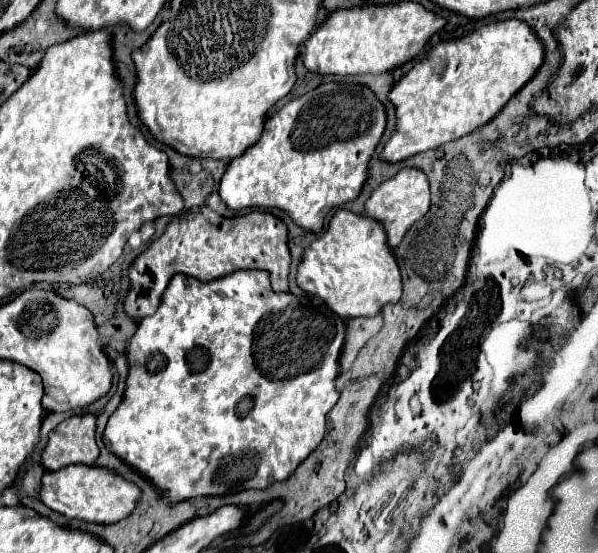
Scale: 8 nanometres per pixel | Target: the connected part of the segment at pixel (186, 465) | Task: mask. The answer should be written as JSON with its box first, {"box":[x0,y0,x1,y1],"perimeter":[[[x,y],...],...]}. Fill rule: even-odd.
{"box":[104,270,344,506],"perimeter":[[[238,270],[236,274],[228,274],[220,280],[200,282],[190,276],[176,274],[162,300],[158,310],[152,316],[146,316],[138,322],[134,336],[128,342],[126,358],[130,366],[130,374],[126,380],[124,400],[110,416],[104,432],[106,448],[116,454],[122,462],[138,470],[144,478],[152,482],[158,494],[164,498],[168,506],[174,506],[182,500],[190,500],[194,496],[222,496],[240,490],[264,490],[274,482],[284,482],[294,474],[300,462],[308,458],[312,450],[322,442],[326,430],[326,414],[338,402],[338,392],[334,388],[334,380],[338,376],[338,358],[344,344],[344,320],[332,314],[320,298],[296,298],[292,294],[274,292],[270,286],[268,272],[260,270]]]}

